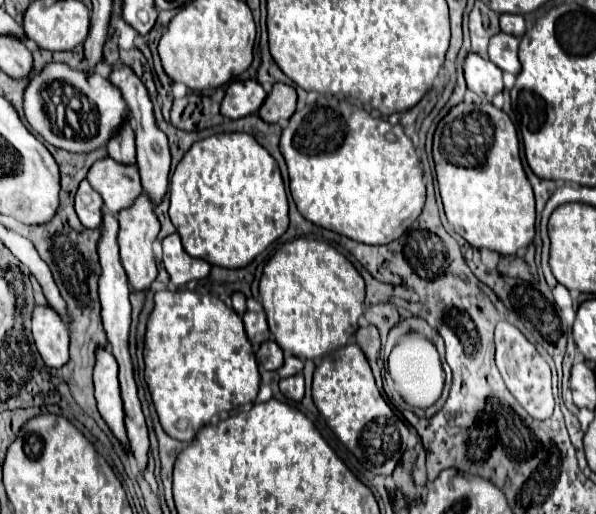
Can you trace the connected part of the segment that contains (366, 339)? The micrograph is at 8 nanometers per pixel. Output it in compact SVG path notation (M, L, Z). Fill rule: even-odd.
M362 323L360 329L356 331L356 343L358 343L358 347L364 351L366 359L370 361L376 385L387 401L388 398L383 391L381 368L377 362L378 355L380 355L380 347L382 347L382 343L380 343L380 335L378 335L378 329L374 329L374 325L370 325L370 323Z

